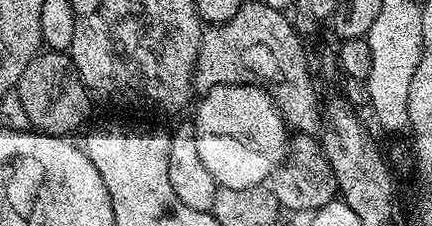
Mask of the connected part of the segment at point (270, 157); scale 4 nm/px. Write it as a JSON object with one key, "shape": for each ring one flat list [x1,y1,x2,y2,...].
{"shape":[[254,83,222,84,209,89,202,97,203,101,200,102,199,109,193,117,197,150,201,153,201,162,205,162,209,174,213,174,216,185,221,188,245,190,249,186,263,184,282,164,283,156,287,152,289,128,287,124,283,125,284,113,279,112,275,107,270,91,254,88,251,84]]}

